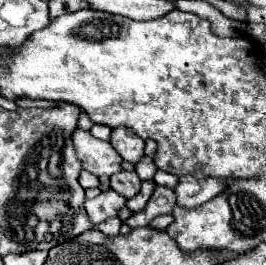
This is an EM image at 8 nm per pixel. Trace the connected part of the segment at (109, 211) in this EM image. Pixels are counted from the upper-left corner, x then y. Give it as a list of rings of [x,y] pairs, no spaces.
[[[106,190],[100,196],[96,196],[94,200],[86,200],[84,208],[88,212],[88,218],[94,226],[98,226],[100,222],[104,222],[110,216],[116,216],[116,212],[126,204],[126,198],[120,196],[114,190]]]

